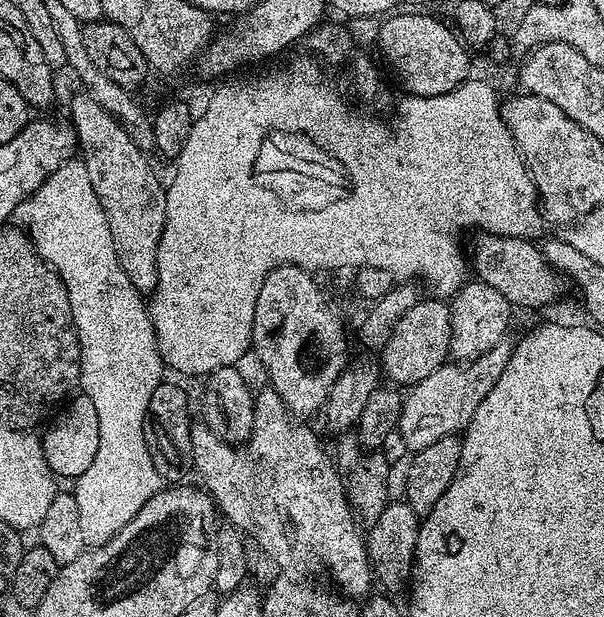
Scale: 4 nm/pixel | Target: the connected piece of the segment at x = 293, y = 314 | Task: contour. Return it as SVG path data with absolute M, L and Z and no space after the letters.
M293 264L278 266L262 282L262 290L258 290L258 302L254 306L251 346L260 344L260 352L264 352L268 368L272 368L272 380L276 380L276 388L284 392L286 403L291 405L293 417L308 418L304 416L312 416L319 408L321 411L327 405L332 387L350 363L344 329L346 324L336 321L328 304L321 299L320 292L313 288L304 272Z

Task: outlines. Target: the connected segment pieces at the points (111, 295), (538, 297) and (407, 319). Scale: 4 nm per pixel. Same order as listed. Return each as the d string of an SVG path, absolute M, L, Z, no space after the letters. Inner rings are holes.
M83 159L67 160L54 174L50 174L50 178L37 192L27 196L16 207L14 220L28 239L34 242L36 253L60 275L70 294L74 326L83 341L84 385L95 397L100 420L100 452L94 453L94 462L90 462L86 474L75 477L74 495L78 502L78 518L85 545L105 544L162 488L160 472L155 468L144 426L145 404L152 393L153 384L156 384L157 373L160 372L152 329L141 307L145 297L132 285L130 278L126 278L126 270L122 270L122 262L118 262L118 254L114 254L110 222L106 218L106 210L102 210L102 202L98 202L98 194L94 194L94 186L90 186L90 174Z
M480 232L472 240L470 248L470 266L475 279L494 286L513 306L520 304L524 308L544 308L556 300L556 287L561 277L555 268L549 266L543 251L536 248L531 239L522 236L499 236L489 232Z
M440 298L417 299L414 308L404 315L403 323L393 328L392 335L382 355L382 372L393 385L411 386L422 382L434 370L446 363L450 356L450 338L452 337L452 310Z

